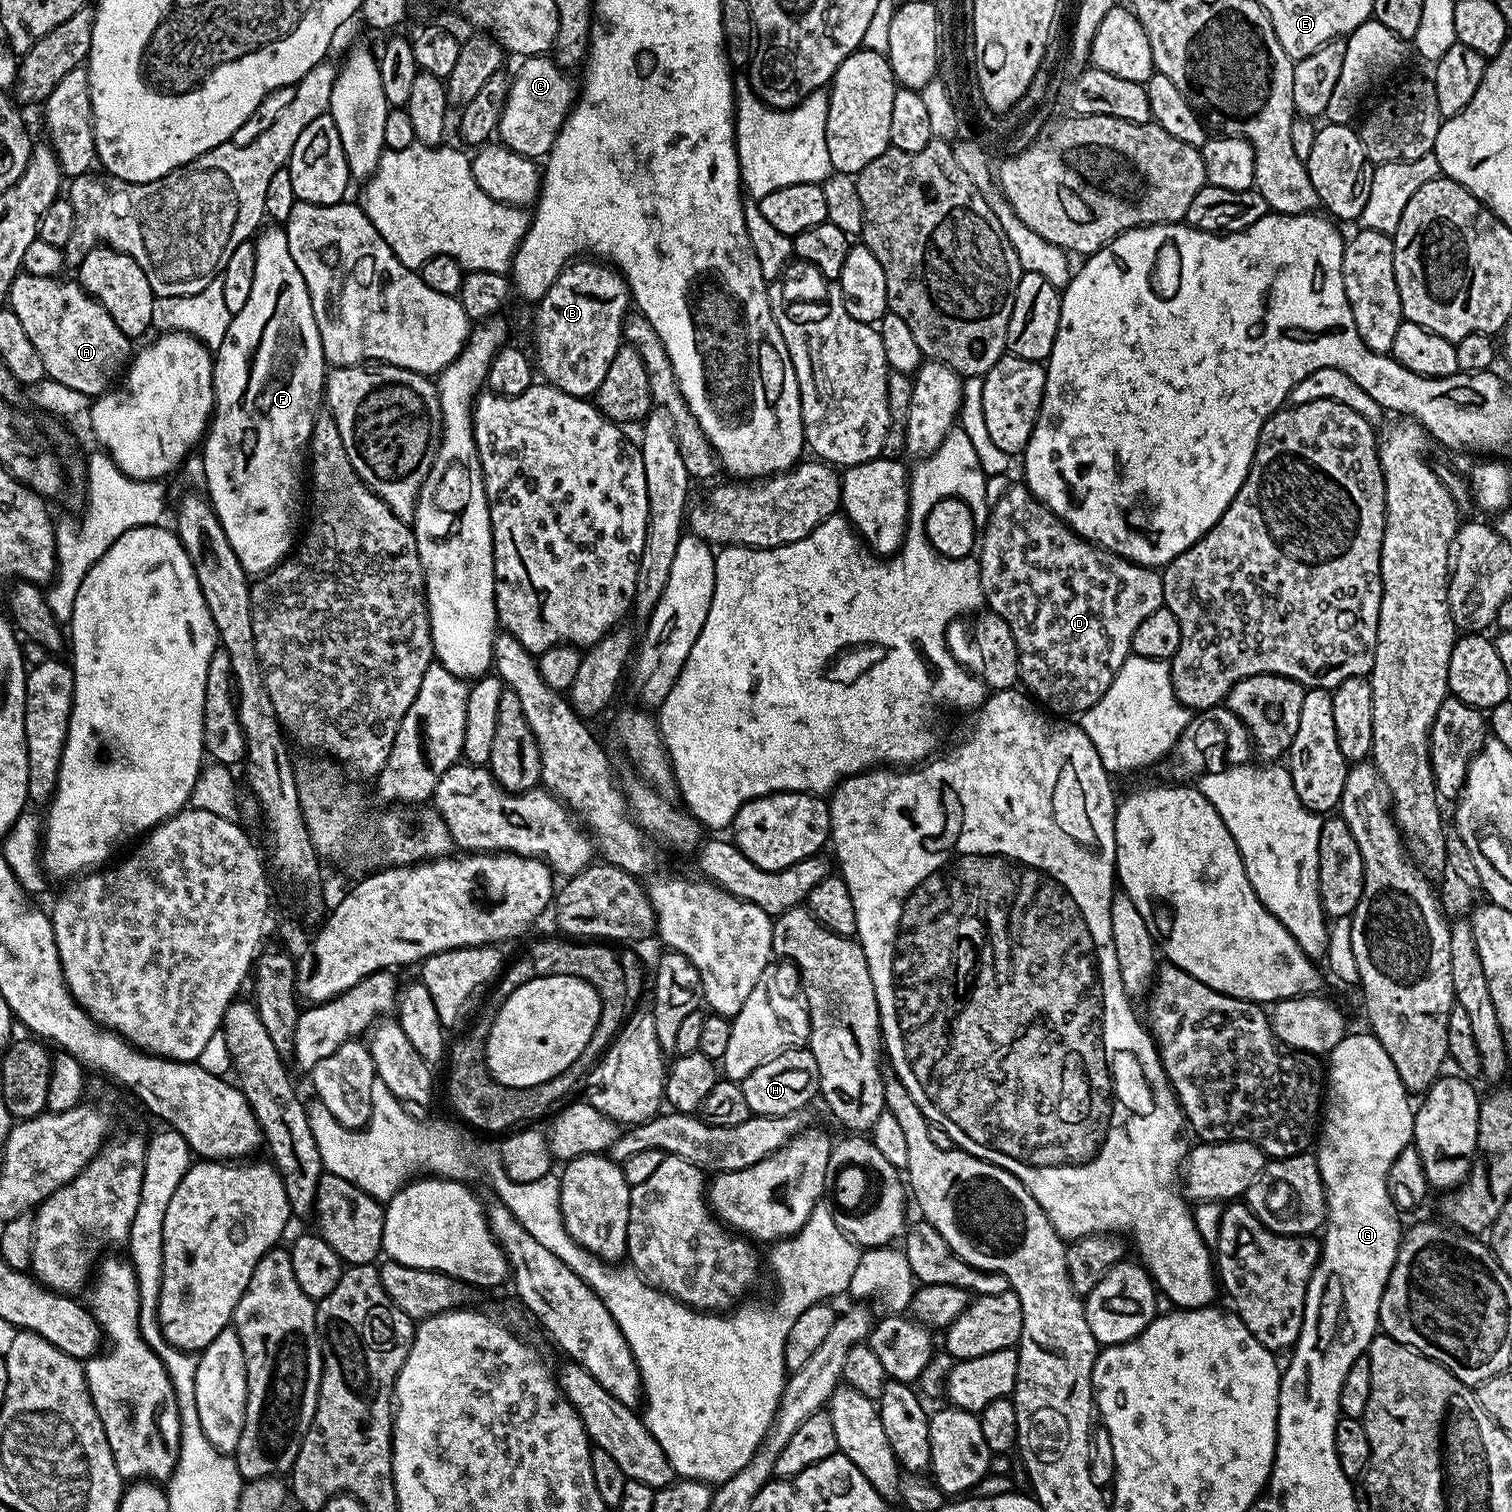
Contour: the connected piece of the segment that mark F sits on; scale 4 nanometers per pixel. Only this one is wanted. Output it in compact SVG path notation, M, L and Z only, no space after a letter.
M283 227L267 228L254 240L256 261L250 298L246 298L242 310L234 313L228 336L214 352L212 385L216 406L202 441L207 499L222 522L238 562L252 578L263 576L293 551L296 523L300 520L300 483L306 480L306 449L322 408L326 379L322 338L308 287L294 262L294 254L290 254L287 231Z

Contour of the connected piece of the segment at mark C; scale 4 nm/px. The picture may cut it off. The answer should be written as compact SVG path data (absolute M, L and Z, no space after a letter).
M551 55L529 56L519 61L520 69L516 72L516 77L511 77L508 86L508 97L502 110L500 127L498 129L498 140L503 147L511 152L516 152L520 156L529 158L544 158L552 151L554 142L566 122L566 118L572 113L572 106L576 102L578 95L577 85L572 85L572 80L565 69L559 68Z

